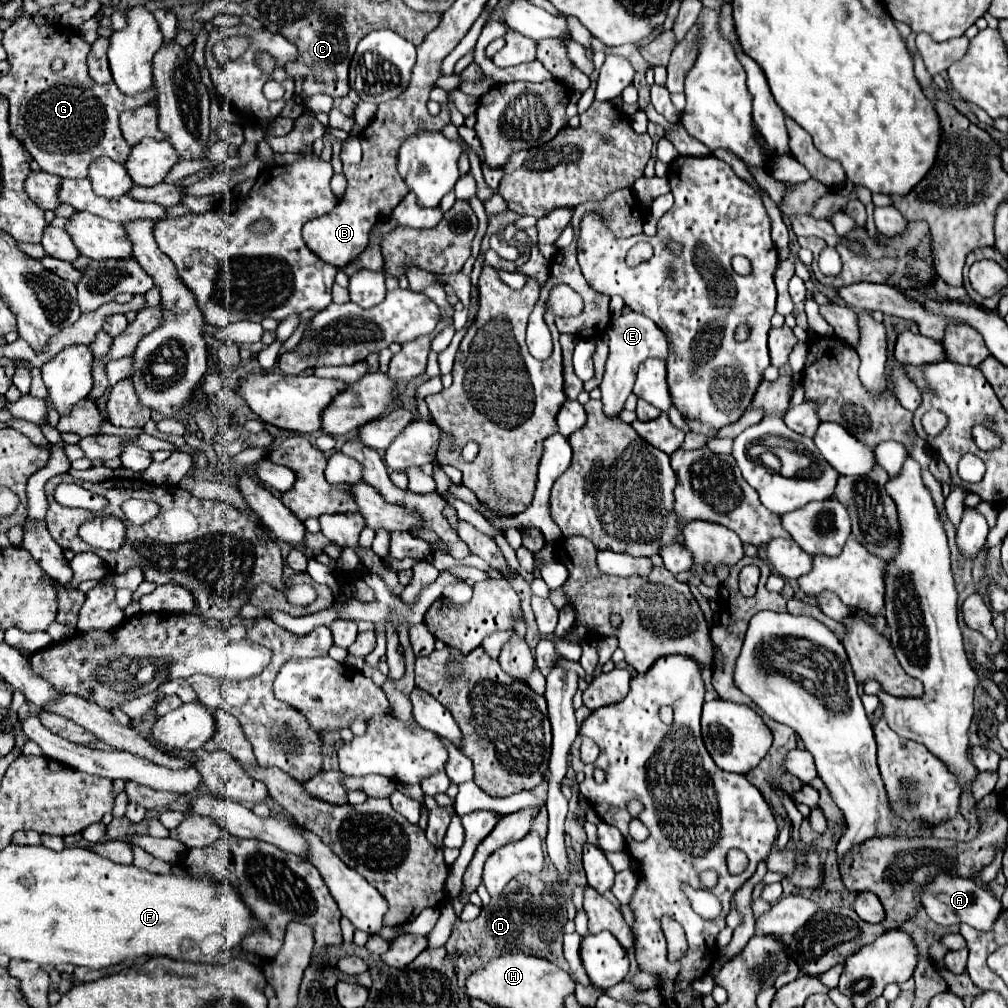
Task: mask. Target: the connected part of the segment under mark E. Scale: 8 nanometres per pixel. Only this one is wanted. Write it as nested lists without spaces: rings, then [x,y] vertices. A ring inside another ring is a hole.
[[[627,312],[627,314],[621,314],[617,320],[611,320],[611,324],[607,326],[607,336],[609,336],[609,358],[607,358],[605,376],[603,376],[603,382],[599,388],[603,392],[601,402],[603,402],[605,414],[615,416],[623,410],[623,404],[625,404],[627,396],[631,394],[637,366],[647,358],[665,360],[669,350],[667,350],[665,334],[657,328],[657,324],[635,312]]]

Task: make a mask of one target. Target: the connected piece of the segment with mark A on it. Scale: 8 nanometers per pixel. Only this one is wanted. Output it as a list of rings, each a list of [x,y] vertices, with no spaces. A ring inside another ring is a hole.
[[[937,874],[931,882],[927,882],[923,888],[919,888],[919,898],[921,906],[925,908],[927,916],[943,926],[953,926],[953,924],[969,924],[977,930],[987,930],[991,928],[993,920],[1001,912],[1001,902],[987,892],[979,882],[969,880],[969,878],[955,878],[955,876],[945,876]]]

